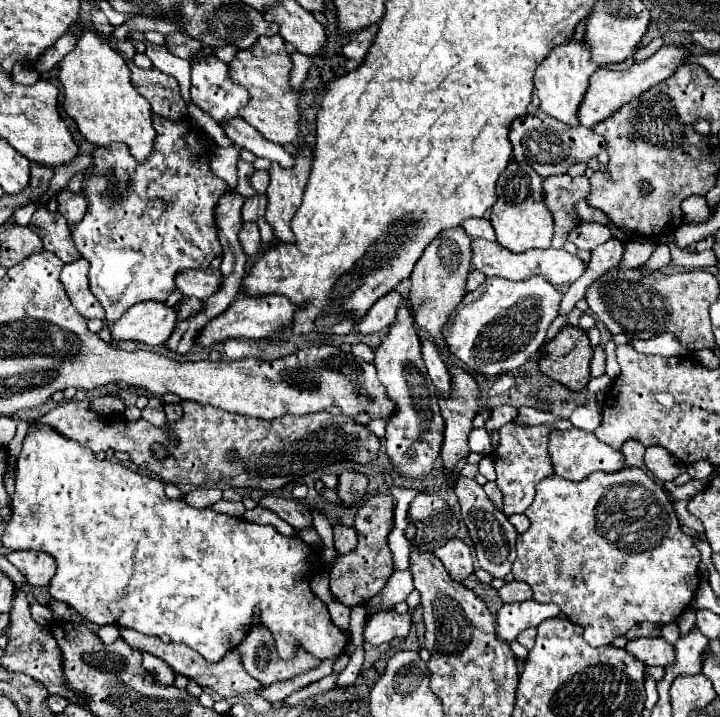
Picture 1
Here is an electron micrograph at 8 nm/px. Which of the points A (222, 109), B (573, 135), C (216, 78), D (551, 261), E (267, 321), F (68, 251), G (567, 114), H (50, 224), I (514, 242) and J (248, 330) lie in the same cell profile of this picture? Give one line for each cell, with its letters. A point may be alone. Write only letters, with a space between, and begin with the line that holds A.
A C
B
D
E J
F H
G
I

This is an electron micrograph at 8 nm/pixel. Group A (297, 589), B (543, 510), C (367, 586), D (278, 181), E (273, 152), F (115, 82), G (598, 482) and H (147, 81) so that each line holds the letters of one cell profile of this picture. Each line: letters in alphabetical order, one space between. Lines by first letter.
A
B G
C
D
E
F
H

